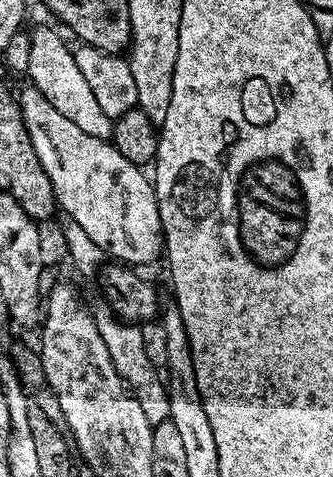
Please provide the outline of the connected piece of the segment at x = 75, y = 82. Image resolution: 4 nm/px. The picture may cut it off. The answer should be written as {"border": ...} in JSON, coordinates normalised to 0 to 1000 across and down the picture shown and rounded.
{"border":[[[96,57],[90,69],[93,103],[78,149],[78,157],[93,159],[90,174],[111,189],[123,189],[123,197],[135,197],[135,205],[147,205],[156,222],[180,239],[195,239],[207,256],[243,264],[255,281],[279,281],[306,294],[333,294],[339,254],[315,239],[315,231],[303,231],[291,205],[279,205],[279,189],[267,189],[267,172],[255,172],[243,147],[231,147],[222,107],[210,99],[201,103],[198,88],[153,59]]]}

